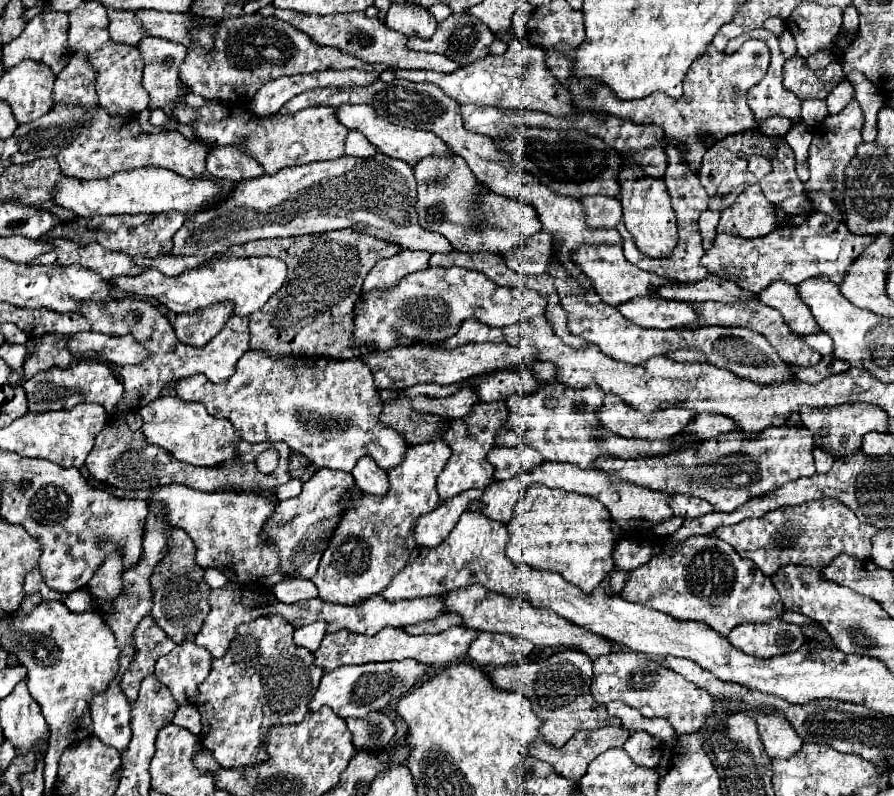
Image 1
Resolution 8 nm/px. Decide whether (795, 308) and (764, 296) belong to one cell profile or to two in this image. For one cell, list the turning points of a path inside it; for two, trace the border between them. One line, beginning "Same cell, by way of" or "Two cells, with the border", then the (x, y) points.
Same cell, by way of (786, 294)

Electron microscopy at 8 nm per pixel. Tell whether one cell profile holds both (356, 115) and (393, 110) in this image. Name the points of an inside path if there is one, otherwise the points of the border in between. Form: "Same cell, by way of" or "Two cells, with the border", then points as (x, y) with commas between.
Two cells, with the border (335, 109), (340, 108), (344, 104), (367, 104), (374, 108), (378, 116), (382, 116), (382, 118), (389, 120), (392, 124), (414, 129)

